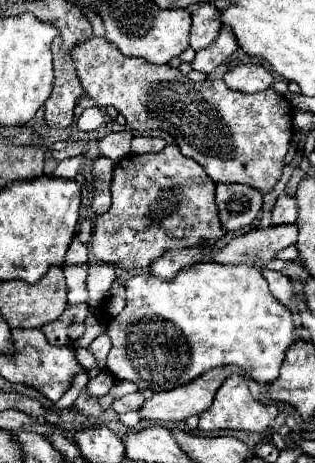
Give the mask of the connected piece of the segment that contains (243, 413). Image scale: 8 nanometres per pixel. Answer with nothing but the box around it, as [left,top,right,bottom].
[199,374,279,432]

